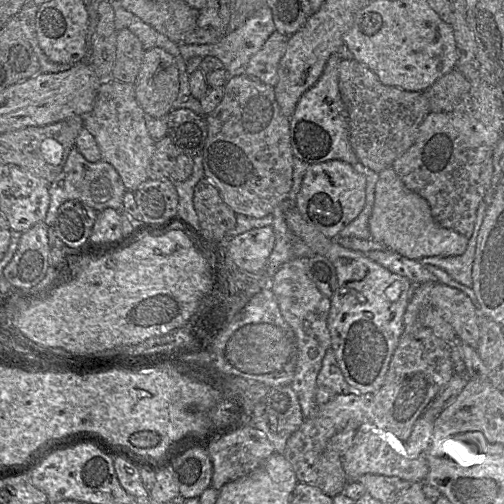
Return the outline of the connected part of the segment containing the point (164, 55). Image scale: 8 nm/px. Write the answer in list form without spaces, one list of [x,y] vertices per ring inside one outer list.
[[[161,48],[145,51],[134,83],[135,98],[151,118],[166,118],[179,90],[179,75],[172,55]]]

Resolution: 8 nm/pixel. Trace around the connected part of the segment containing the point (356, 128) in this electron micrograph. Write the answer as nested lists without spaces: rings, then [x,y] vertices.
[[[354,59],[340,60],[338,68],[350,145],[363,166],[379,173],[391,167],[414,143],[419,125],[430,112],[429,99],[425,91],[405,91],[383,85],[369,68]]]

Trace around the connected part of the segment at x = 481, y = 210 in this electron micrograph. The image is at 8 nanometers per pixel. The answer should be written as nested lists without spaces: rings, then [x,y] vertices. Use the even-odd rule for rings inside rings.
[[[487,191],[478,205],[473,232],[468,239],[465,251],[457,256],[425,256],[419,259],[422,264],[430,264],[443,269],[453,280],[471,289],[476,239],[487,208],[487,204],[484,202]]]

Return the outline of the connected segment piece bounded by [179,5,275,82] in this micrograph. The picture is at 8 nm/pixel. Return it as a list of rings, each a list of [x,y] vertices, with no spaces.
[[[265,5],[263,8],[249,16],[237,29],[223,34],[216,43],[207,45],[179,44],[179,54],[185,63],[193,57],[200,57],[202,59],[205,57],[214,57],[219,59],[226,72],[227,82],[234,77],[244,74],[250,58],[261,49],[274,31],[275,26],[271,12]]]

